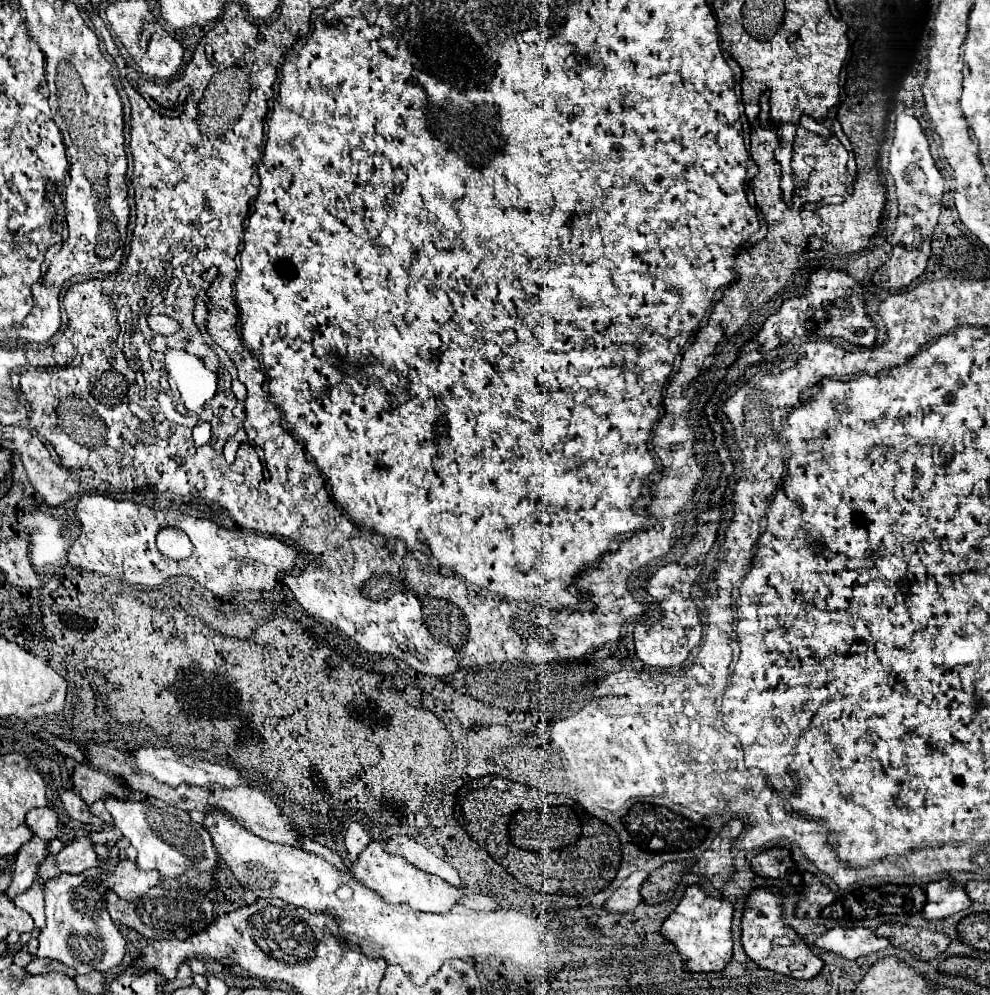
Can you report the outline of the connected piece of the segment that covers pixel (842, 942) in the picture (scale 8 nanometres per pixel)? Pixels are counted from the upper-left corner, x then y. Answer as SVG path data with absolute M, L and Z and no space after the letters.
M833 928L815 940L817 948L843 956L847 960L857 960L859 956L883 950L889 946L887 938L877 938L869 928Z

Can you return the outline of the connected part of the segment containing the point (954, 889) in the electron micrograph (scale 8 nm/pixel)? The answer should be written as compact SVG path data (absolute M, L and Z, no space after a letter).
M951 880L929 882L925 892L927 892L927 902L921 910L921 916L925 920L949 918L949 916L953 916L953 914L957 914L973 904L969 900L965 888L957 882L951 882Z

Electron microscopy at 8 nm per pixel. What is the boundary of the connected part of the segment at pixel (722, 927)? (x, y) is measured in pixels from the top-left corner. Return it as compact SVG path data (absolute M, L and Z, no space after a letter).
M689 886L671 912L671 916L663 922L661 934L673 942L683 958L683 968L689 972L719 972L731 960L731 918L733 906L725 900L715 900L703 892L701 886Z

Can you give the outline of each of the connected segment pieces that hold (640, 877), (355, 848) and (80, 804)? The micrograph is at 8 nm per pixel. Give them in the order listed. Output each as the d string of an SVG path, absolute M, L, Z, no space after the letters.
M633 872L615 892L613 896L605 902L605 908L609 912L629 912L635 906L641 904L641 894L639 888L647 880L647 872Z
M353 822L347 832L345 832L345 848L347 848L347 860L353 864L357 860L357 856L361 854L361 850L371 842L369 834L363 830L361 824Z
M73 790L63 792L61 794L61 802L63 802L63 806L65 806L65 810L67 810L67 814L71 818L75 818L79 822L85 822L85 824L99 824L99 826L105 824L103 820L99 820L97 816L93 816L89 812L89 806L83 802L83 798L77 792L73 792Z

